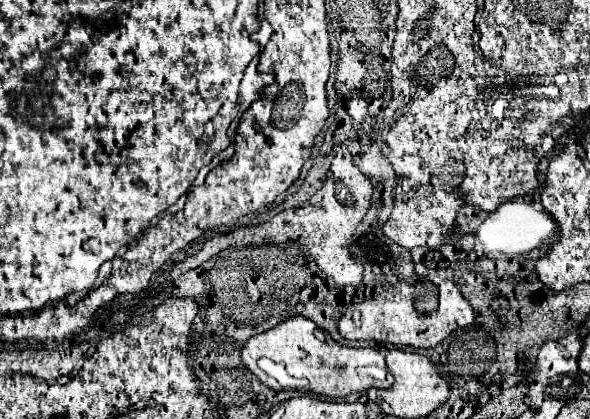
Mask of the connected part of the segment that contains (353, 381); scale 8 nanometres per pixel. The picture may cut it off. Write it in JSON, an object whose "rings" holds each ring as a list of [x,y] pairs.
{"rings":[[[293,316],[267,332],[251,336],[241,348],[241,360],[269,388],[273,388],[273,380],[263,376],[263,372],[257,366],[257,358],[265,356],[275,362],[281,362],[285,364],[289,376],[309,380],[307,391],[321,394],[325,398],[341,398],[351,392],[363,392],[373,386],[389,388],[393,384],[393,374],[389,372],[385,364],[385,356],[379,350],[373,348],[351,350],[347,346],[337,344],[326,331],[317,329],[321,328],[317,328],[315,322],[303,316]]]}

